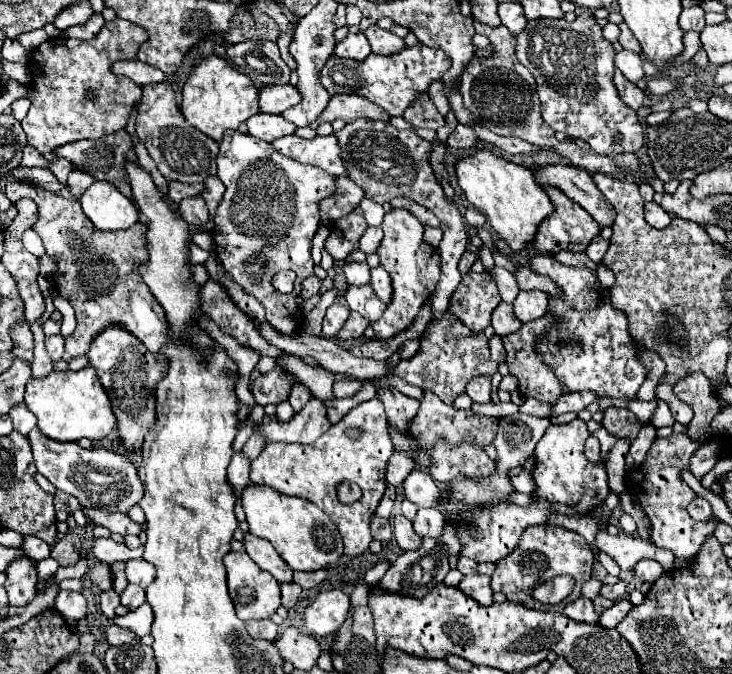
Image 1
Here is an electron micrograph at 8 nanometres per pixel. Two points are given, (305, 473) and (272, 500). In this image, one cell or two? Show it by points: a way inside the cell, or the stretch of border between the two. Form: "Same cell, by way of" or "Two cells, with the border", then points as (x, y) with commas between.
Two cells, with the border (251, 483), (264, 484), (273, 487), (284, 495), (307, 499), (310, 503), (320, 507), (324, 513), (327, 513), (332, 522)

